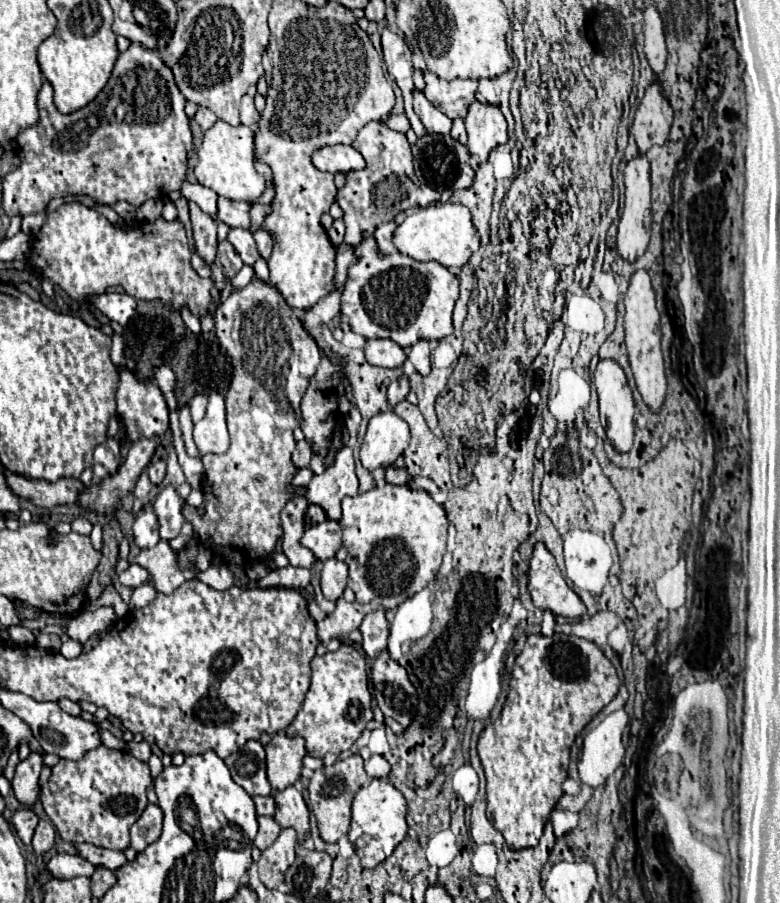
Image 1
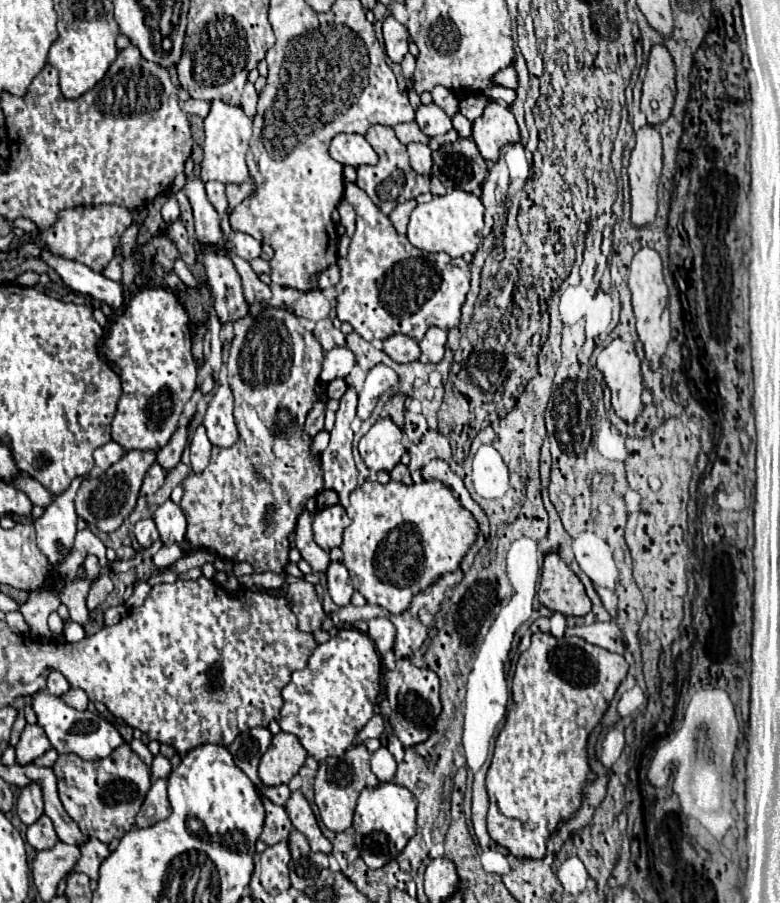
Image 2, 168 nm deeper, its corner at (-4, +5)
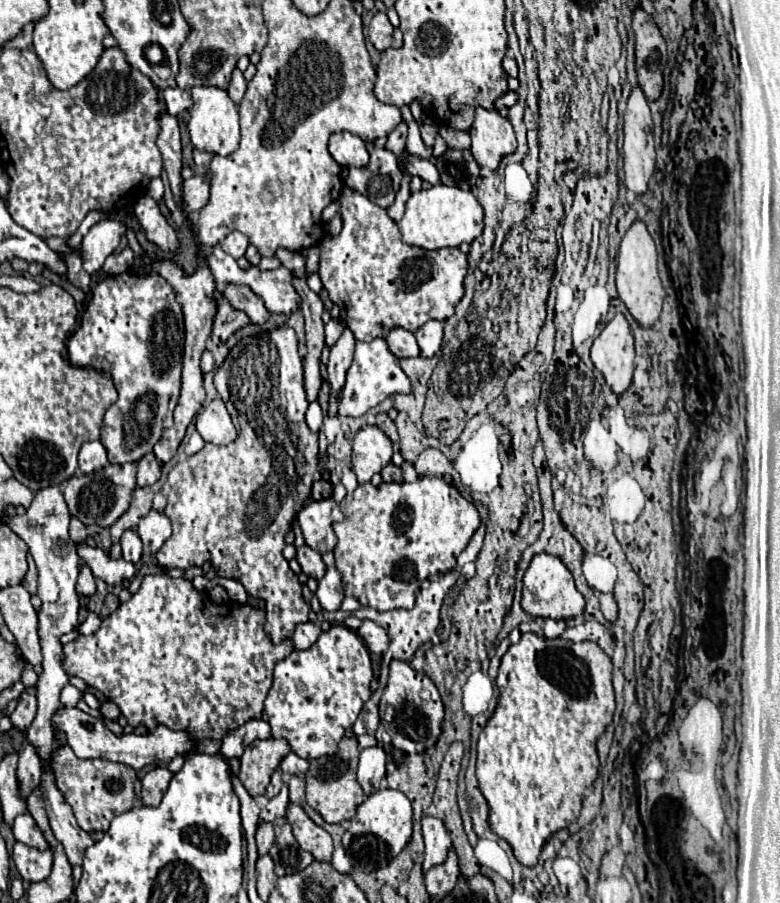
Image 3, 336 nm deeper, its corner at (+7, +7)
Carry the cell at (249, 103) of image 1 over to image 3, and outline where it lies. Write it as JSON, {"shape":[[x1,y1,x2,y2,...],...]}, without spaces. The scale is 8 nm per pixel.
{"shape":[[235,69,235,71,233,71,233,79,231,79,231,83,229,83,229,89,227,89,231,101,239,105,241,99,243,99,243,95,245,95,245,89,247,89,245,77,243,77,243,73,241,73,239,69]]}

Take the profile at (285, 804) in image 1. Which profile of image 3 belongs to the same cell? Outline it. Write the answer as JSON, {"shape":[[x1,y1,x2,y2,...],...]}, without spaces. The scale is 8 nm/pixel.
{"shape":[[289,803,285,819,287,823,291,823,293,835,301,845,301,849,309,851,317,861,331,861,333,853,331,835,325,829,317,827,297,803]]}

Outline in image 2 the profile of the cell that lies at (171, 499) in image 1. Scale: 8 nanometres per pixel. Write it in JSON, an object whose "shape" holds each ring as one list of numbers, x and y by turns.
{"shape":[[166,501,164,505,160,505,156,509,152,519,154,519,156,527,158,527,158,533,160,533,160,539,162,539,164,545,172,545,172,543,184,541,186,517,184,517,182,509,176,503]]}

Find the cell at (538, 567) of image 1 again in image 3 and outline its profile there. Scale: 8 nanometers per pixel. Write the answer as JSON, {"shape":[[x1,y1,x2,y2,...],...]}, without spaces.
{"shape":[[539,553,539,555,533,557,533,561,531,561,531,565,529,565,529,569,525,571,525,577,523,577,521,607,533,617,569,619,569,617,583,615,585,601,583,601,583,595,575,589,573,577,571,577,569,569,561,563,561,559,547,555,547,553]]}

